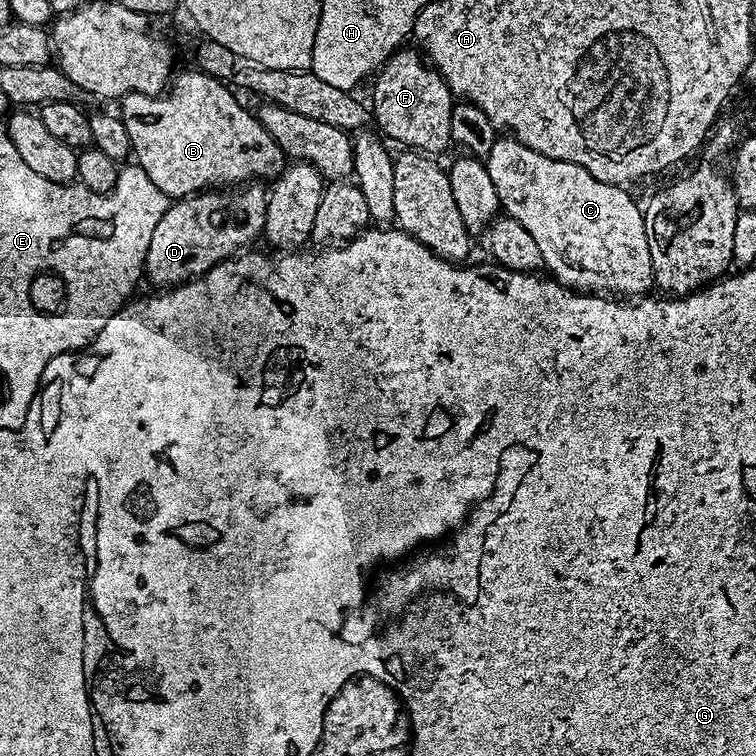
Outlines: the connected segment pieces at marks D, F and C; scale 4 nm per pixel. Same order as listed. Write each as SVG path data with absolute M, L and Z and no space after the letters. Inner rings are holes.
M252 182L245 188L237 187L235 190L205 190L195 196L186 196L168 204L166 214L162 214L162 222L154 226L154 234L150 238L150 250L146 250L144 259L144 276L152 284L157 284L157 289L171 290L193 278L200 278L203 272L211 273L216 265L235 257L252 239L259 237L264 230L268 192L265 185Z
M397 51L384 61L372 84L370 116L375 127L389 140L397 140L405 149L437 154L452 144L452 106L454 97L448 83L426 63L419 51ZM376 80L376 81L375 81ZM388 136L389 138L388 138Z
M497 138L490 154L486 158L486 167L490 178L494 182L494 190L500 199L500 207L514 222L518 222L525 230L530 230L530 238L534 238L534 243L538 245L538 250L542 250L544 259L543 267L549 268L551 279L557 284L563 284L566 288L571 288L578 292L587 292L589 294L619 294L624 298L640 298L645 295L644 292L649 287L653 287L652 263L650 262L650 242L646 242L646 226L644 225L644 214L641 205L636 205L632 201L632 196L627 191L627 187L619 184L607 184L594 174L590 174L582 166L578 166L569 160L555 160L549 156L543 156L541 152L530 150L525 144L519 144L514 138Z

